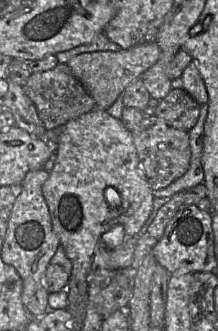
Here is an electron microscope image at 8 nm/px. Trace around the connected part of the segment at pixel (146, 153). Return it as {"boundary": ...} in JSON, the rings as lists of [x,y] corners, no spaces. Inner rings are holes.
{"boundary":[[[156,115],[144,116],[138,130],[131,132],[140,165],[153,191],[166,188],[187,172],[191,159],[189,132],[171,127]]]}

